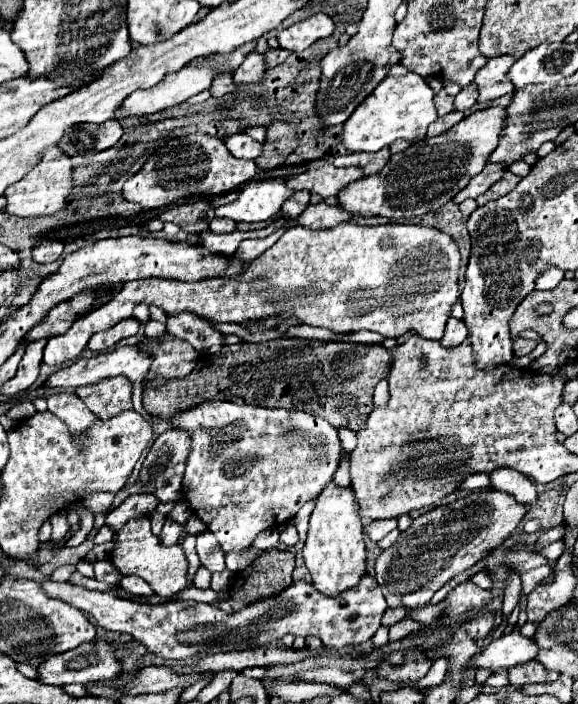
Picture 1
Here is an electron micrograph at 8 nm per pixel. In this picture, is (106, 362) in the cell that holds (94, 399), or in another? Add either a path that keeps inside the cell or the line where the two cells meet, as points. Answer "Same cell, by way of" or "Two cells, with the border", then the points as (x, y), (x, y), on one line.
Two cells, with the border (76, 389), (81, 386), (96, 384), (99, 380), (106, 380), (115, 376), (126, 376), (132, 382), (133, 409)

